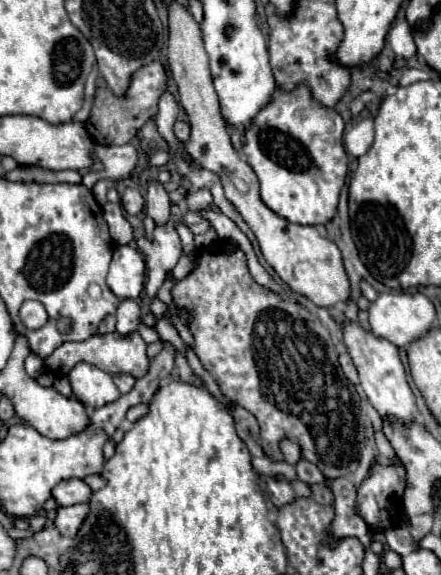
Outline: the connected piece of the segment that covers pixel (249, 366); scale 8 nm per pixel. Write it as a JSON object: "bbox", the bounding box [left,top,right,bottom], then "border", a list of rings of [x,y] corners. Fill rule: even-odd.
{"bbox":[172,241,366,479],"border":[[[216,241],[204,249],[198,251],[198,257],[196,257],[196,267],[192,269],[192,273],[188,277],[184,277],[182,281],[178,281],[172,289],[172,301],[178,309],[186,309],[190,313],[190,323],[188,323],[188,329],[192,331],[194,335],[194,351],[198,355],[198,359],[202,361],[204,369],[214,377],[214,381],[218,383],[222,395],[226,395],[230,401],[234,401],[236,405],[244,407],[246,411],[250,411],[256,419],[258,419],[258,425],[260,425],[260,443],[262,443],[262,449],[264,449],[264,455],[268,459],[274,459],[274,461],[284,461],[284,455],[280,451],[280,441],[282,439],[292,439],[300,445],[302,449],[302,459],[314,463],[326,477],[334,479],[334,477],[348,477],[352,475],[356,469],[358,469],[358,463],[360,463],[360,451],[364,449],[366,445],[366,437],[364,437],[364,425],[360,423],[360,397],[356,393],[356,387],[346,381],[344,373],[342,373],[342,367],[338,365],[338,353],[334,349],[334,343],[332,343],[332,337],[328,333],[328,329],[320,323],[320,319],[312,313],[308,313],[304,307],[300,307],[296,301],[288,299],[288,297],[282,297],[262,285],[258,285],[250,271],[248,271],[248,265],[246,265],[246,255],[244,251],[234,245],[234,243],[226,243],[226,241]]]}

